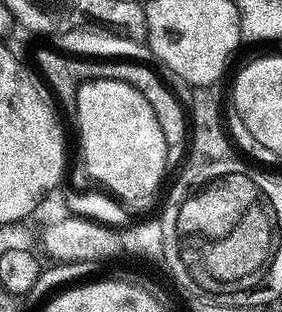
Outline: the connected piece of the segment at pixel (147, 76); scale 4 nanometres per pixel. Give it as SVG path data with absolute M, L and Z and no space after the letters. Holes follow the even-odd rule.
M51 47L44 48L36 56L35 67L53 97L68 110L76 107L76 92L87 80L117 80L126 82L150 102L150 110L154 110L154 118L158 118L158 126L162 126L162 138L166 138L166 169L176 170L184 161L185 149L190 144L190 117L185 105L160 81L160 76L147 63L119 58L81 58ZM52 51L52 52L51 52ZM40 67L40 68L39 68ZM64 103L64 104L63 104Z

